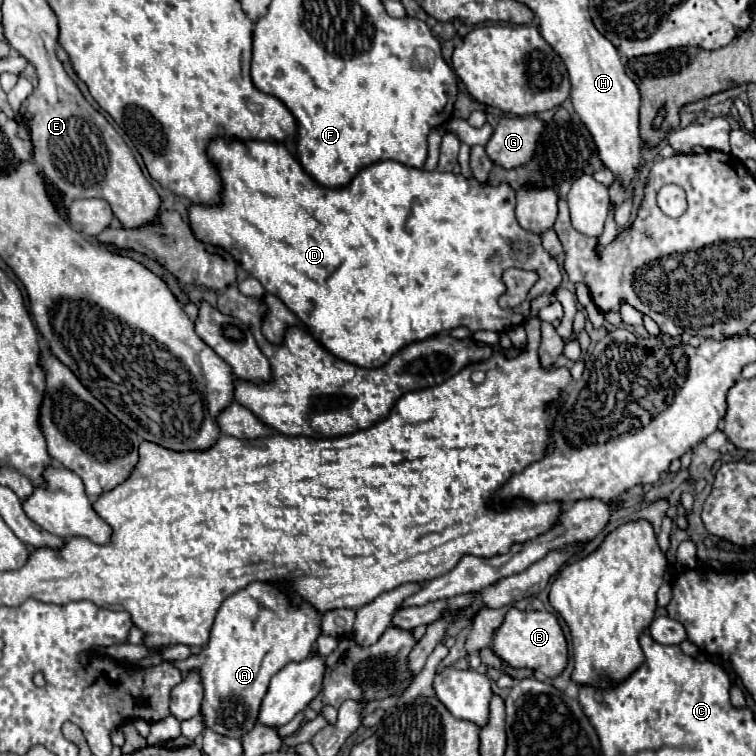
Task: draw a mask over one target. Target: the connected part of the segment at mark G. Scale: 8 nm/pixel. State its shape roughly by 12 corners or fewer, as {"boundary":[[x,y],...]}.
{"boundary":[[503,117],[485,145],[495,165],[531,161],[543,123]]}

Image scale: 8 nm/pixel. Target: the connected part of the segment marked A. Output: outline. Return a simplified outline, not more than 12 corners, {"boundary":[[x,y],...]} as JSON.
{"boundary":[[285,585],[223,601],[201,673],[203,725],[241,739],[271,677],[309,657],[321,613]]}

